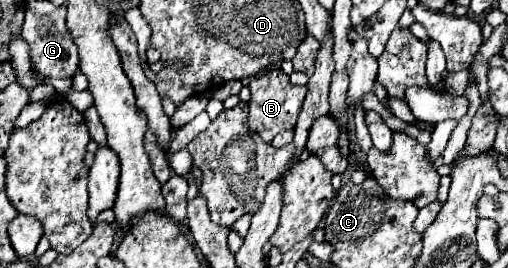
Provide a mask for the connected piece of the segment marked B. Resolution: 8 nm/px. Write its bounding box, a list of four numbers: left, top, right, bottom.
[249,69,307,143]

